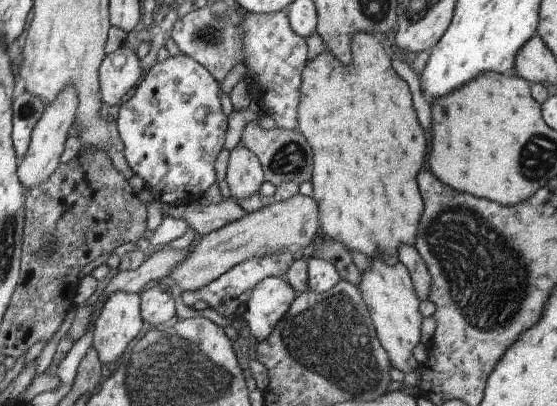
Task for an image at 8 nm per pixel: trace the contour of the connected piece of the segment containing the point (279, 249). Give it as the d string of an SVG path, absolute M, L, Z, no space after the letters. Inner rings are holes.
M300 195L284 200L275 201L269 206L262 206L237 220L201 236L200 241L188 253L188 256L165 277L165 284L175 284L183 291L196 291L207 283L214 281L227 272L233 265L249 259L291 253L294 256L303 254L318 237L320 228L318 210L311 197Z

